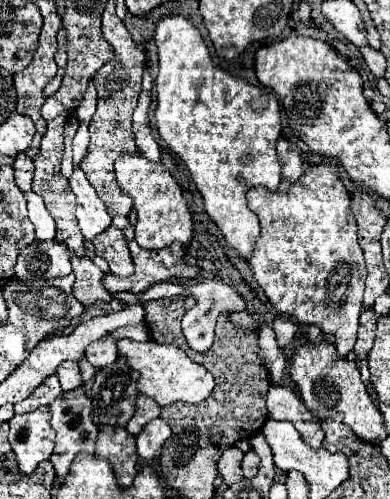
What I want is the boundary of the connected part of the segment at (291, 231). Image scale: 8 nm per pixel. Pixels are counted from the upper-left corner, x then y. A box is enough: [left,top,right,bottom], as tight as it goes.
[248,164,366,358]

